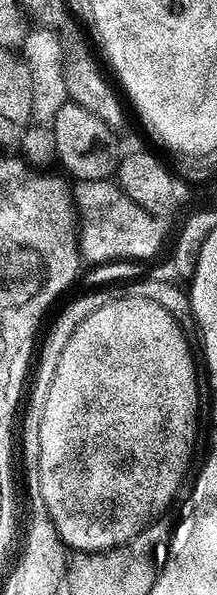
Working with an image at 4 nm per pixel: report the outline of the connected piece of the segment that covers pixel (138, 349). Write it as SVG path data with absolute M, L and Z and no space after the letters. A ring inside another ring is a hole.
M122 298L121 300L113 300L109 304L105 304L105 308L97 308L97 312L93 312L93 316L89 316L89 320L85 320L85 324L81 324L81 328L77 328L77 332L73 332L73 336L69 339L69 344L65 344L65 348L59 354L57 360L57 372L53 372L53 384L49 384L49 396L45 399L45 412L41 412L41 416L37 419L37 439L39 438L39 458L37 465L40 476L41 496L44 498L45 510L49 512L49 516L53 520L53 524L57 528L57 532L63 537L63 541L74 550L89 550L98 552L101 550L111 550L114 546L125 546L139 532L146 530L152 525L145 514L149 514L149 510L155 506L155 511L160 516L166 515L167 505L175 498L175 493L179 490L179 485L183 482L183 477L187 474L187 469L191 466L191 453L195 450L195 433L199 430L199 382L201 386L201 378L195 375L195 358L191 355L191 346L187 343L184 327L177 324L177 320L173 320L173 316L169 316L169 312L165 312L165 308L161 308L161 304L153 304L153 300L145 300L144 298Z

